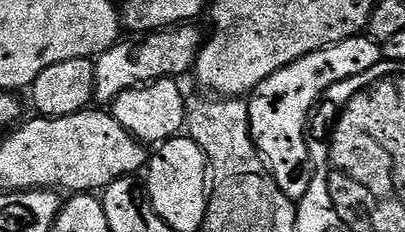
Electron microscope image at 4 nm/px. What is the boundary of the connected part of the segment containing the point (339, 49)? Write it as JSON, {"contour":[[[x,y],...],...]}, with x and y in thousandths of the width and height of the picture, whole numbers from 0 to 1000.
{"contour":[[[906,151],[859,159],[677,306],[610,422],[622,599],[652,681],[672,767],[716,853],[733,875],[775,815],[770,776],[770,664],[760,651],[760,591],[751,552],[760,539],[760,483],[780,453],[780,431],[807,405],[815,375],[867,332],[914,306],[943,259],[943,194]]]}

